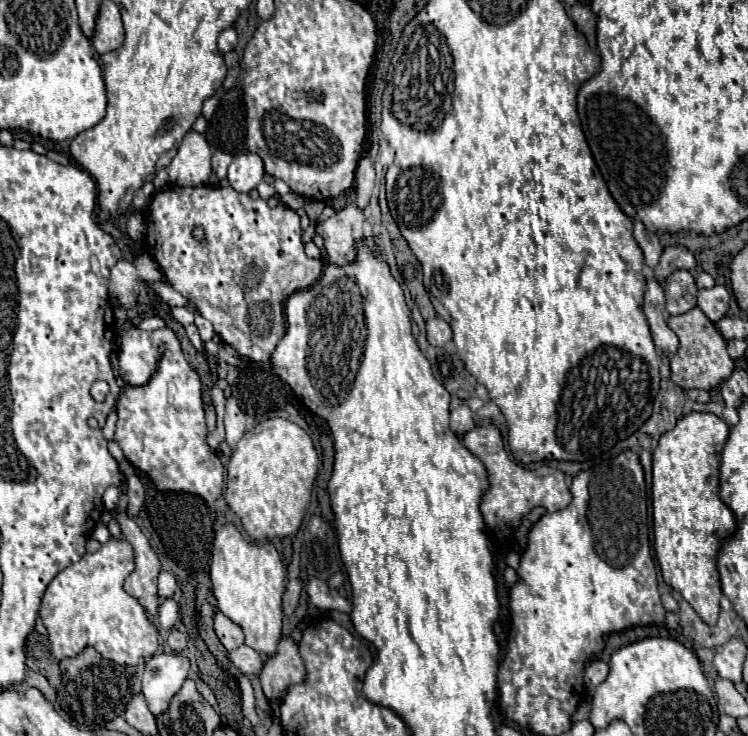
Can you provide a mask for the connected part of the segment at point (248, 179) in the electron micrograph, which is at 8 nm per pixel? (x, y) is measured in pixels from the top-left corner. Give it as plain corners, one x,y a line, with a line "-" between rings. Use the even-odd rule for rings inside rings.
240,154
228,166
228,182
236,192
250,192
264,178
264,166
256,154

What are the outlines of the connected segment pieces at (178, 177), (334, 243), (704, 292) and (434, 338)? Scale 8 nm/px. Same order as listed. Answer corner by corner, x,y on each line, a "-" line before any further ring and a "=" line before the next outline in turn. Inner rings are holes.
190,130
176,156
172,158
168,166
168,174
172,184
178,186
204,186
212,174
210,168
212,150
206,142
206,138
194,130
=
348,204
338,214
316,224
316,234
324,238
324,250
334,264
346,264
354,258
354,240
362,238
362,224
366,220
364,210
356,204
=
714,286
714,288
702,288
698,290
698,306
704,310
704,314
716,322
720,320
726,310
728,310
730,296
724,286
=
432,318
426,322
426,332
428,332
428,342
432,346
440,346
444,348
450,340
452,340
452,330
448,326
448,322
444,322
442,318

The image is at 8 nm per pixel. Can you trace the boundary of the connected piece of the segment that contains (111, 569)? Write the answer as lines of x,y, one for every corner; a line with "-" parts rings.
114,538
100,546
94,554
84,554
80,562
58,572
48,584
40,612
50,640
52,654
62,658
74,658
84,648
92,646
106,660
124,666
136,666
142,658
152,656
158,648
158,630
144,614
144,608
130,598
122,584
134,570
134,550
128,540

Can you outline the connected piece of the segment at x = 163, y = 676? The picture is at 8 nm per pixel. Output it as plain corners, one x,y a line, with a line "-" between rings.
156,654
146,662
142,676
142,694
154,716
168,710
170,700
180,692
190,670
188,658
182,654

